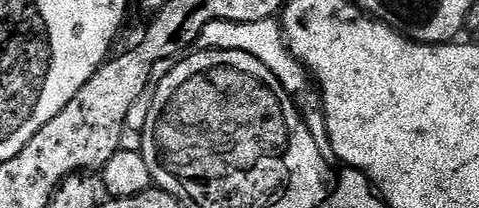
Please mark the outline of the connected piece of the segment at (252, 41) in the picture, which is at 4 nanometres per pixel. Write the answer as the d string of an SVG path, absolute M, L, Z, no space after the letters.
M277 18L265 19L264 21L252 21L251 23L233 23L232 21L212 21L204 25L196 44L200 51L239 51L256 57L284 85L284 89L294 100L298 113L306 123L308 133L312 133L312 141L316 141L316 149L320 149L320 157L327 161L334 159L332 141L328 137L328 125L326 114L322 108L322 96L319 88L312 82L312 76L306 69L305 63L295 59L294 54L286 45L286 36L281 22Z

